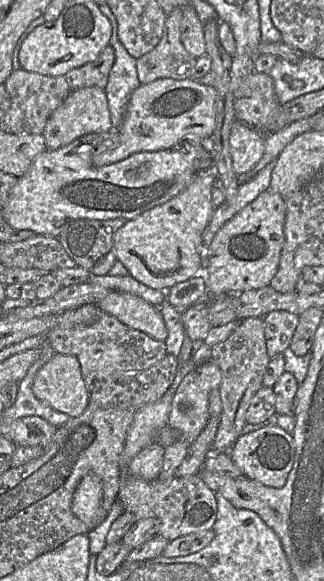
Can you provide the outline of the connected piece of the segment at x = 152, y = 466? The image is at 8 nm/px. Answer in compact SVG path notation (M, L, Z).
M154 442L125 464L125 472L148 481L156 480L162 470L163 456L164 447Z

